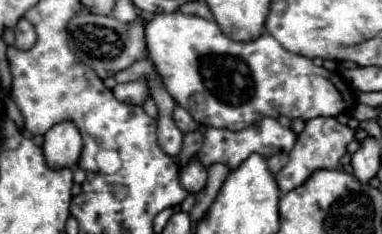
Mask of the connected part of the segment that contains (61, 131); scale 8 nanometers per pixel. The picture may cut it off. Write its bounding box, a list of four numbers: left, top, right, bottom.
[42,121,82,167]

